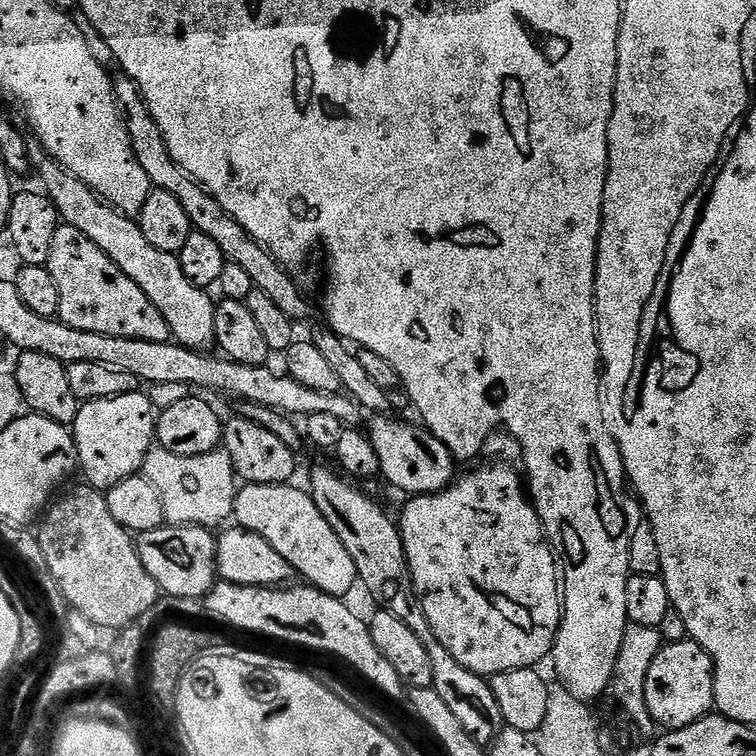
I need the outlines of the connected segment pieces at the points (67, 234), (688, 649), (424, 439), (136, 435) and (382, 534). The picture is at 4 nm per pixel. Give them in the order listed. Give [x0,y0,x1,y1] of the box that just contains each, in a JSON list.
[[46,223,170,342],[646,638,716,730],[367,414,458,497],[70,391,157,490],[310,468,502,745]]

